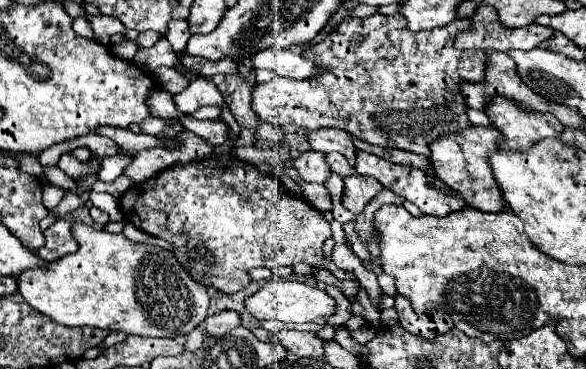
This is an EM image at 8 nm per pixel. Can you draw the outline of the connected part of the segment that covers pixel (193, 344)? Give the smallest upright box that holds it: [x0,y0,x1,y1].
[184,328,208,352]

